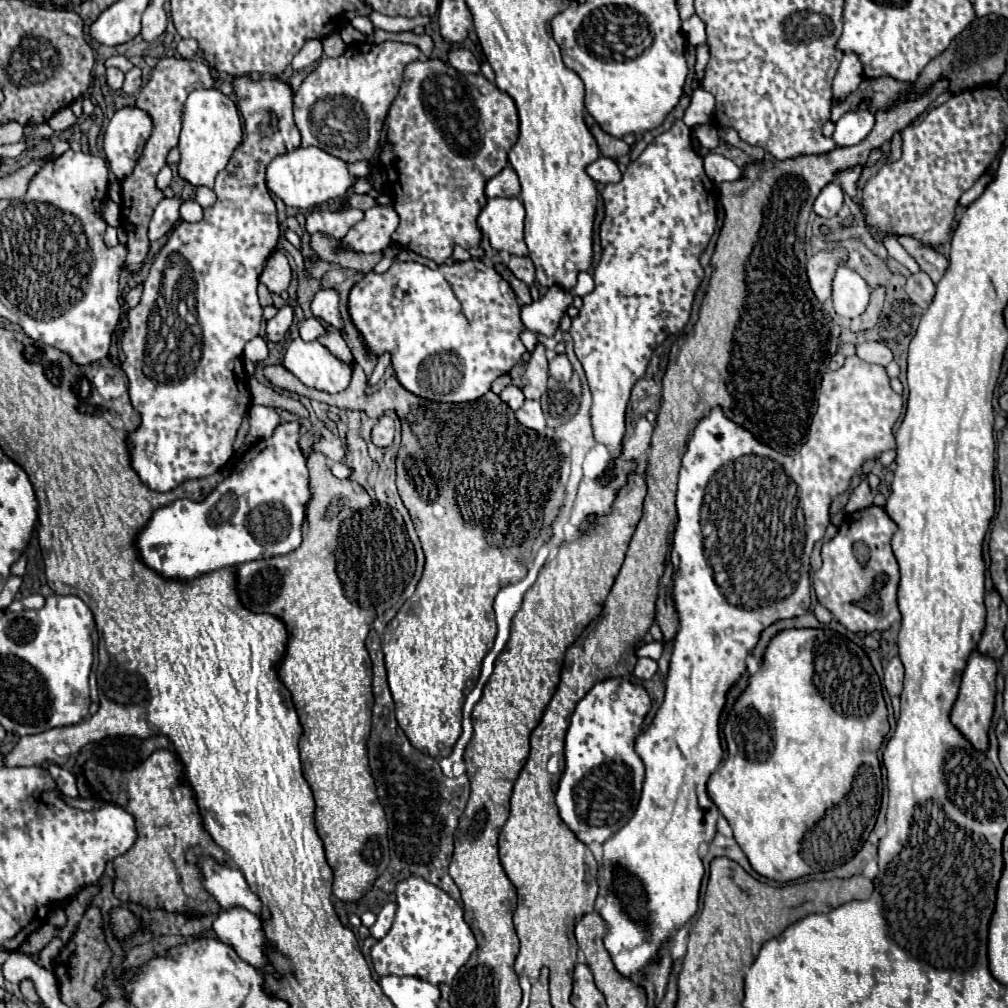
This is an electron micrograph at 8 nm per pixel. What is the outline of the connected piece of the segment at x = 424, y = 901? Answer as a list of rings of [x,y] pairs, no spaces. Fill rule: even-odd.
[[[414,876],[396,886],[396,914],[386,938],[372,946],[372,964],[378,976],[398,974],[430,984],[450,982],[476,950],[476,938],[464,922],[464,910],[444,890]]]

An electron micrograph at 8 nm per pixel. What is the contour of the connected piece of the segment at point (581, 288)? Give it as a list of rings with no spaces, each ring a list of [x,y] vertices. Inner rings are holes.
[[[580,272],[578,274],[578,284],[574,286],[574,294],[586,296],[588,292],[590,292],[590,274],[588,272]]]

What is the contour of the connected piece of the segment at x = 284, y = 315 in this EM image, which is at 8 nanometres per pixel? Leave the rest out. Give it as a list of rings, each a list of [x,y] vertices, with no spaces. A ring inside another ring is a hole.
[[[284,306],[278,310],[278,314],[266,322],[266,340],[270,342],[280,342],[284,338],[284,334],[288,332],[290,324],[292,324],[292,308]]]

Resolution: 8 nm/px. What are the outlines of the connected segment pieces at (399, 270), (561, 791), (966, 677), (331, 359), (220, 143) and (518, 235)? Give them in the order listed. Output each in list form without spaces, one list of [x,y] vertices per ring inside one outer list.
[[[396,260],[384,274],[368,272],[350,292],[350,316],[372,354],[392,352],[400,384],[416,396],[436,402],[472,402],[484,396],[492,382],[510,372],[526,352],[520,332],[520,306],[510,284],[482,260],[456,262],[430,270],[418,262]]]
[[[624,678],[598,682],[576,706],[566,732],[564,772],[556,790],[560,818],[582,844],[606,842],[624,826],[640,800],[644,764],[634,750],[634,740],[642,732],[642,722],[650,710],[646,690]]]
[[[974,650],[968,660],[968,666],[962,674],[958,700],[952,708],[952,724],[980,752],[986,752],[986,748],[988,748],[988,728],[990,728],[990,720],[992,720],[992,712],[994,712],[994,694],[996,694],[996,672],[998,672],[996,660]]]
[[[292,340],[282,366],[306,386],[330,394],[345,390],[352,378],[352,364],[340,362],[320,342]]]
[[[218,88],[208,90],[194,90],[188,94],[184,102],[182,114],[182,132],[180,132],[180,164],[178,172],[184,180],[194,186],[208,186],[214,188],[214,178],[220,170],[226,168],[232,152],[242,142],[242,122],[234,100],[222,94]]]
[[[490,198],[478,216],[480,230],[498,252],[528,256],[524,246],[524,206],[518,198]]]

